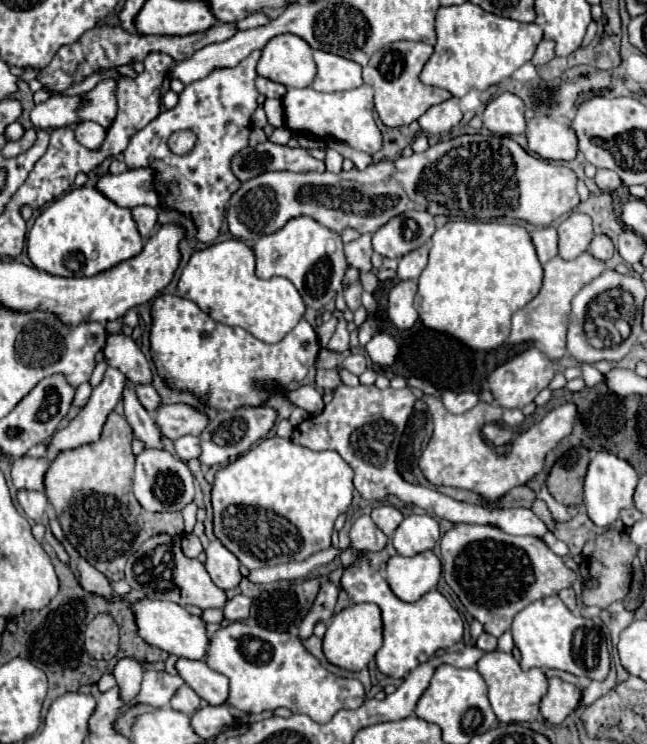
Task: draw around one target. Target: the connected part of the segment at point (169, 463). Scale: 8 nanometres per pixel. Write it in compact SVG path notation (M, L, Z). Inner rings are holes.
M145 448L137 456L137 466L135 466L135 482L133 482L133 492L137 502L151 512L177 512L183 510L189 502L193 502L195 496L195 484L193 484L193 474L187 468L183 460L173 456L171 452L163 448Z

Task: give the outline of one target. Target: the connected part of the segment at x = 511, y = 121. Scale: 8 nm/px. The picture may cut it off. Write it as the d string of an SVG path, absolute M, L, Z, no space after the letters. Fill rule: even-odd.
M503 92L493 98L483 112L483 126L499 136L515 136L525 132L525 102L511 94Z

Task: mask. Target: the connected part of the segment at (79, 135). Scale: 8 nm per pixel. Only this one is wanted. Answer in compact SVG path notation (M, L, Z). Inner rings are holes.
M85 120L85 122L79 122L75 126L75 138L89 150L95 150L101 146L103 138L105 138L105 128L97 122L91 122L91 120Z

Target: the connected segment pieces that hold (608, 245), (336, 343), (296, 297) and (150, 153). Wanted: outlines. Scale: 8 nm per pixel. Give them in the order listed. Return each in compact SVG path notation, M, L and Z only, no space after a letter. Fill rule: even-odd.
M597 234L589 244L589 252L593 252L593 256L599 260L609 260L615 252L615 246L607 234Z
M333 310L333 318L337 318L337 328L335 328L335 334L329 340L327 348L329 350L349 350L349 330L347 330L347 322L343 318L343 312Z
M225 240L195 252L179 278L179 296L193 300L213 320L241 326L267 344L283 340L307 310L301 294L289 280L257 278L255 254L241 240Z
M255 50L237 66L215 68L203 80L185 86L185 90L179 94L177 106L163 110L153 122L139 130L123 152L129 168L149 166L155 170L155 188L165 198L167 208L191 214L199 230L197 238L201 242L211 242L217 238L225 206L231 194L241 186L241 180L231 170L231 160L247 146L251 132L251 114L257 108L259 96L255 88L255 66L259 56L261 52ZM177 130L193 130L197 134L197 144L187 156L175 156L167 148L167 138Z

